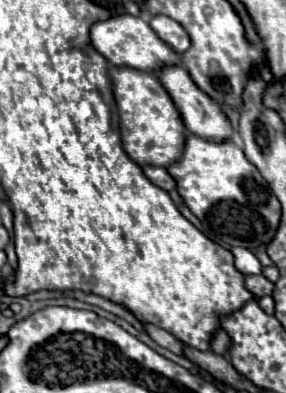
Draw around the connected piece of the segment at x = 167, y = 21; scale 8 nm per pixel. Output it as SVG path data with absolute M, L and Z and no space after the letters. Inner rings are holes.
M154 16L152 20L150 20L150 28L158 34L158 38L160 40L164 40L176 54L182 54L182 52L186 52L188 48L190 48L190 38L188 38L188 34L184 32L184 28L176 22L176 20L172 20L172 18L168 18L168 16Z

